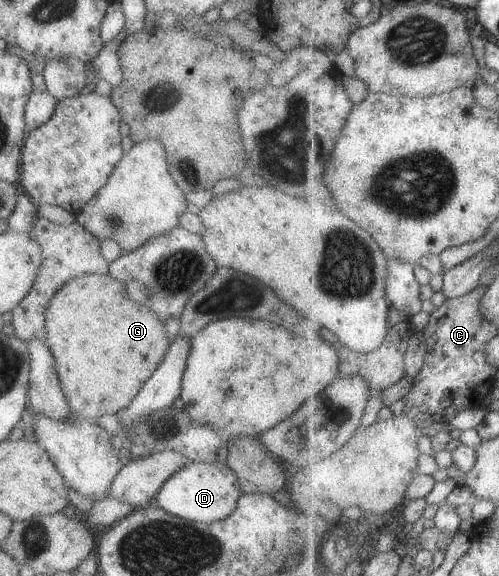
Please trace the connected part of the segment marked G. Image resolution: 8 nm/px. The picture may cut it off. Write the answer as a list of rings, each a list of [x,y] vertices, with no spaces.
[[[108,273],[83,274],[66,281],[63,287],[49,299],[45,309],[45,340],[54,359],[54,369],[65,401],[75,418],[94,421],[101,415],[117,414],[127,407],[133,397],[168,350],[164,321],[157,319],[146,305],[135,303],[127,297],[125,285]]]

